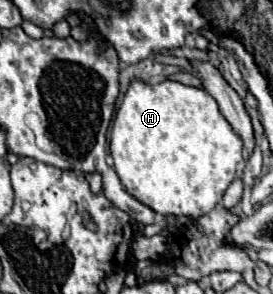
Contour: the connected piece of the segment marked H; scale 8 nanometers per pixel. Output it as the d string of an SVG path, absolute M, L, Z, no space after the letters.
M133 81L131 87L127 89L125 93L125 99L115 115L115 121L113 121L113 131L111 131L111 143L109 143L109 149L111 149L111 157L115 161L115 171L125 187L125 191L129 195L133 195L137 201L141 201L143 205L147 205L149 209L153 209L155 213L161 213L161 215L173 215L173 217L191 217L191 219L199 219L203 215L207 215L219 201L221 201L221 195L225 193L225 189L231 185L231 181L237 177L237 165L239 161L243 159L243 141L239 139L239 135L235 135L235 131L231 129L231 125L227 123L227 119L221 115L219 107L217 107L217 101L205 91L205 89L199 89L199 87L187 87L187 85L181 85L177 81L161 81L157 85L147 85L143 81Z

